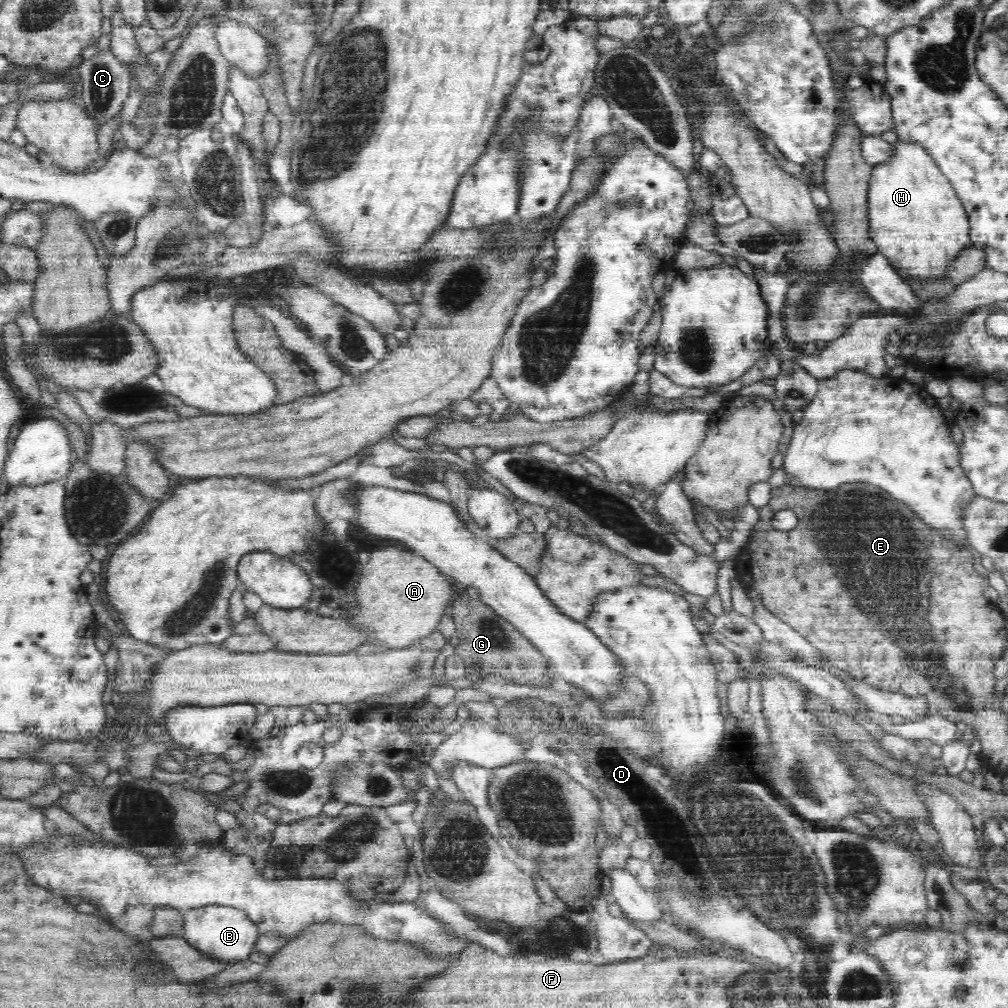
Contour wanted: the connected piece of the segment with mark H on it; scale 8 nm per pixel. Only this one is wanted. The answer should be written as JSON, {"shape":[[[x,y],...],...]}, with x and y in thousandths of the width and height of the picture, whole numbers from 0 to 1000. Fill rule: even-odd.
{"shape":[[[892,140],[887,144],[889,150],[888,157],[882,162],[877,162],[866,167],[862,185],[861,225],[863,239],[870,245],[871,251],[873,251],[876,256],[879,256],[884,266],[887,266],[887,269],[903,284],[914,284],[914,286],[919,286],[919,284],[925,284],[925,282],[938,282],[938,280],[944,278],[942,277],[942,268],[944,268],[948,256],[961,245],[961,240],[963,239],[963,225],[959,211],[954,203],[954,199],[949,195],[947,188],[944,187],[942,180],[935,173],[935,170],[931,168],[931,165],[927,163],[927,160],[923,159],[923,154],[919,152],[916,145],[907,144],[905,142],[899,143],[895,140]]]}

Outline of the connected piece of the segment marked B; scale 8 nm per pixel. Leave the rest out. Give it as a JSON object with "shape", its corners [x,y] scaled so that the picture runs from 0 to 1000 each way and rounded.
{"shape":[[[214,897],[194,899],[194,901],[184,903],[182,910],[183,924],[180,929],[196,942],[218,952],[246,951],[248,946],[253,943],[256,932],[260,927],[245,905],[229,899]]]}

